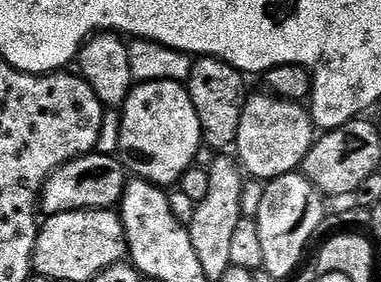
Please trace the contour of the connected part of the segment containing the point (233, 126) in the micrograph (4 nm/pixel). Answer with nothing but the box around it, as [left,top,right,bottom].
[187,57,247,151]

